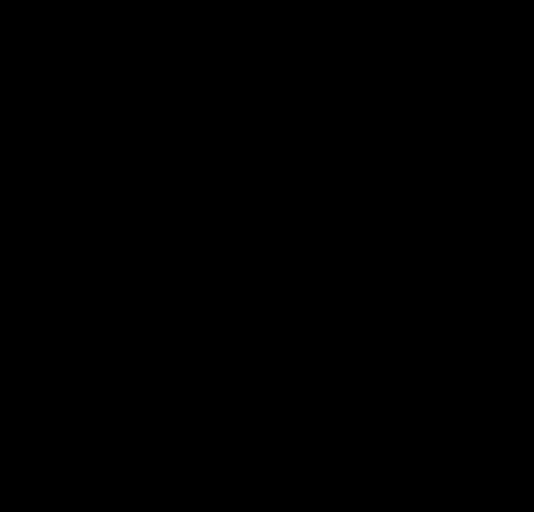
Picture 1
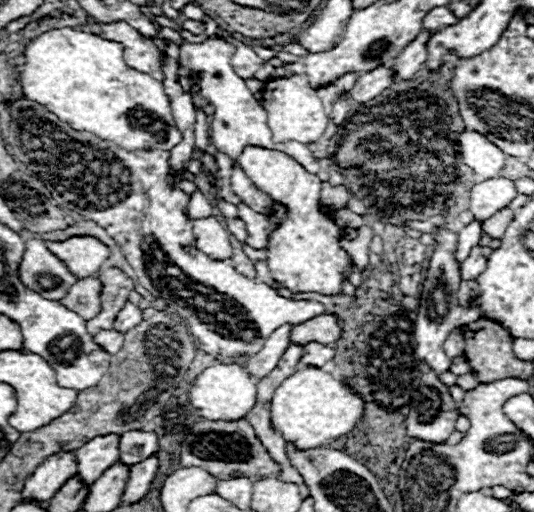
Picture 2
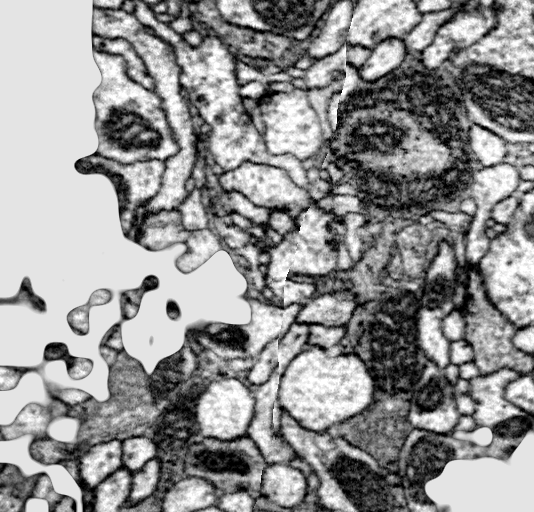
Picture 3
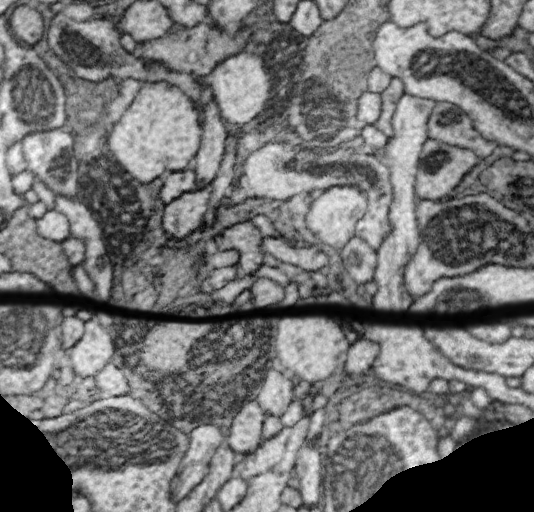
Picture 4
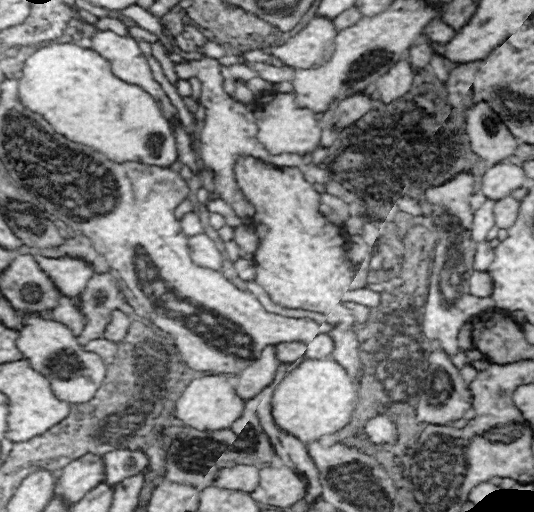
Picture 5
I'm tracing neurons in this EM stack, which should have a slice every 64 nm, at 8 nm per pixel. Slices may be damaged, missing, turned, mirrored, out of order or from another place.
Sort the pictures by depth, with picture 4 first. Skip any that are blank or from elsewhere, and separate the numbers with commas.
4, 3, 2, 5

